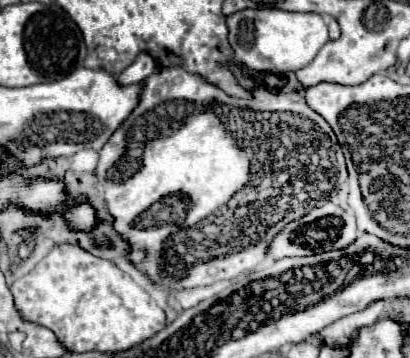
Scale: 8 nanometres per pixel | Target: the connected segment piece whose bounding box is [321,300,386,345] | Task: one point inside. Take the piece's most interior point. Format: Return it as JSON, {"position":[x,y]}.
{"position":[342,331]}

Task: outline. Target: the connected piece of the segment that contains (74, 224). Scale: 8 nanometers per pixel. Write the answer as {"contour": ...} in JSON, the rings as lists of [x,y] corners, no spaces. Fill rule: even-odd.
{"contour":[[[80,204],[80,206],[72,206],[68,212],[64,212],[64,218],[68,220],[70,228],[80,228],[80,230],[90,230],[96,224],[94,218],[94,210],[88,204]]]}

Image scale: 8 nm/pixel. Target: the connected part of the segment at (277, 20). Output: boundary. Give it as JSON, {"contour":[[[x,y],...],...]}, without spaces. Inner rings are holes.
{"contour":[[[276,8],[240,10],[228,16],[228,40],[234,50],[234,58],[256,72],[296,72],[314,60],[318,50],[328,42],[328,26],[320,14],[284,12]]]}

